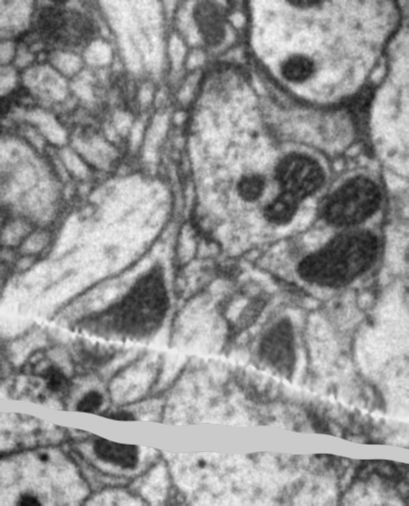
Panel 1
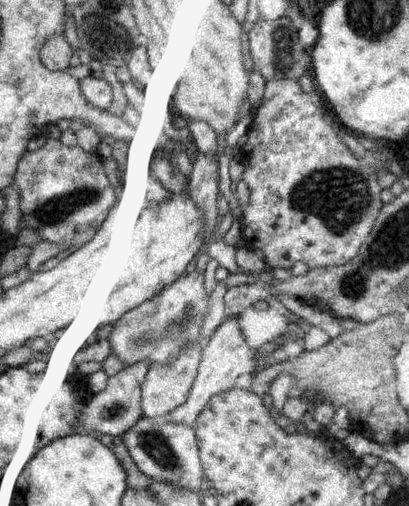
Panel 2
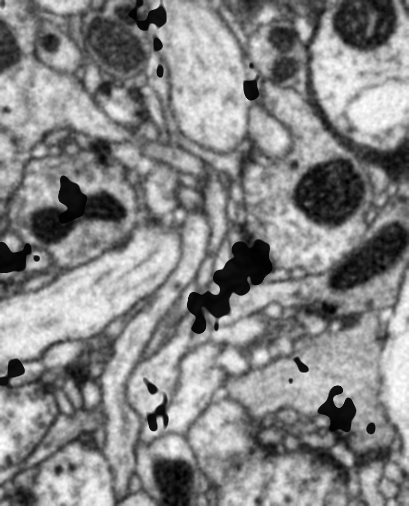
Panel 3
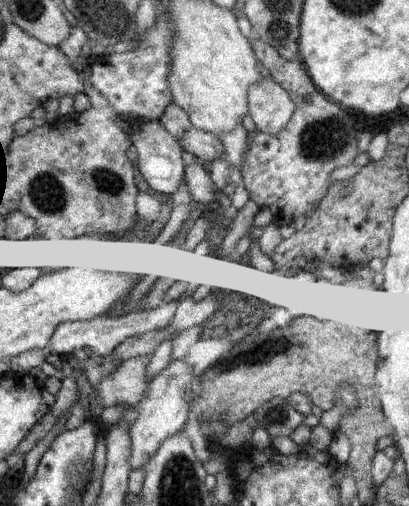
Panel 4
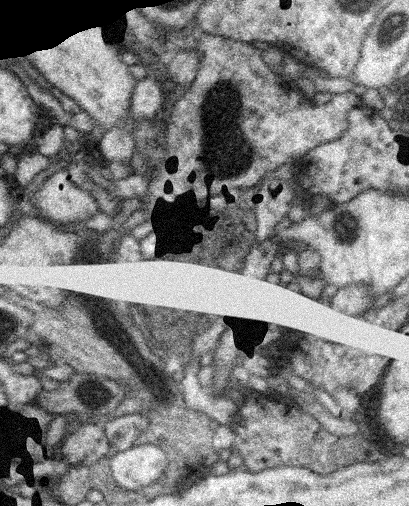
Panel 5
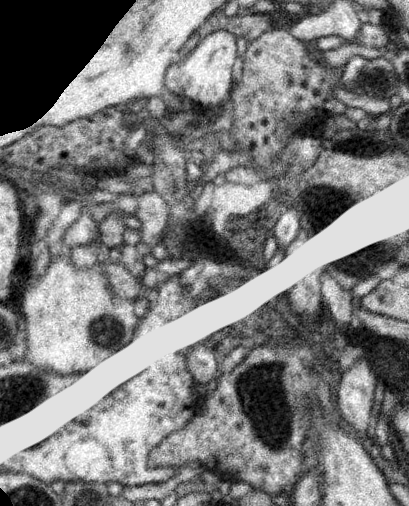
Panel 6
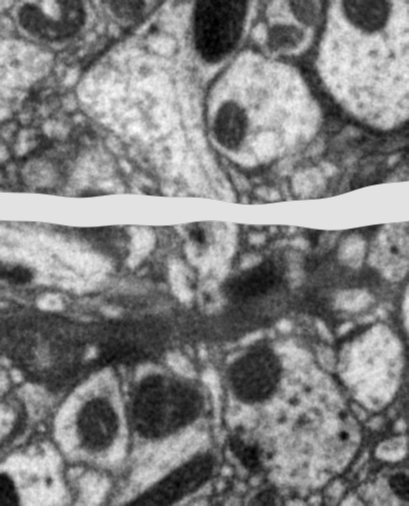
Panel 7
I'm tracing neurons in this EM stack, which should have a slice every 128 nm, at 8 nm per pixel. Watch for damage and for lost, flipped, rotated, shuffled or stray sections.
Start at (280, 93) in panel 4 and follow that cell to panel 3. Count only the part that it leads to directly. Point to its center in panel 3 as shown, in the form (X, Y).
(273, 139)

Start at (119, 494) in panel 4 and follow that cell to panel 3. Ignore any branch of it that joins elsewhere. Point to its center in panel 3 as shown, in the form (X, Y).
(122, 426)

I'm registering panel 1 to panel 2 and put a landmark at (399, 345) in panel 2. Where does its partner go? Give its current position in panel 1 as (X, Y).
(349, 314)

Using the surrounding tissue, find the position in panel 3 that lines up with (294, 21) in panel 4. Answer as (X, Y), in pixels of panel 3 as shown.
(309, 62)

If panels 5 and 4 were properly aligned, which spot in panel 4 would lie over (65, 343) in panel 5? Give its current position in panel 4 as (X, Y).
(218, 431)

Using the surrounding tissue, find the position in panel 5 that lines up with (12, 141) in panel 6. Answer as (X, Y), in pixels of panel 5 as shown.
(357, 475)

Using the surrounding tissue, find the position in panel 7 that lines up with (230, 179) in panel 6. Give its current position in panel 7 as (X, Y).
(274, 341)

